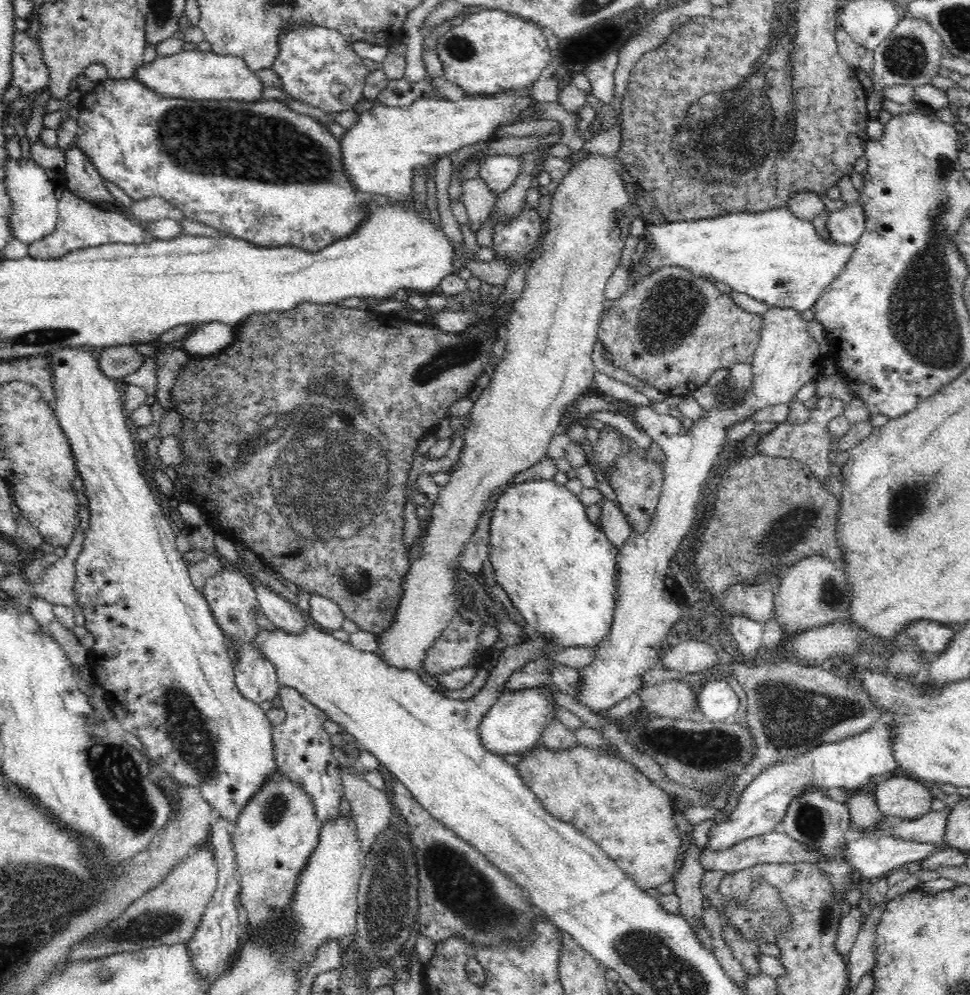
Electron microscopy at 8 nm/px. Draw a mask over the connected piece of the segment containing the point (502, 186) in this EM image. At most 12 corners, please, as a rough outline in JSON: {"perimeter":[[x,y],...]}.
{"perimeter":[[521,154],[486,157],[482,177],[497,196],[520,174]]}

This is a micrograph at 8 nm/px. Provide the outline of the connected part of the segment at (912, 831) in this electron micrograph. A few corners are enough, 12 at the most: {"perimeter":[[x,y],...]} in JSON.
{"perimeter":[[950,807],[903,819],[892,836],[942,842]]}

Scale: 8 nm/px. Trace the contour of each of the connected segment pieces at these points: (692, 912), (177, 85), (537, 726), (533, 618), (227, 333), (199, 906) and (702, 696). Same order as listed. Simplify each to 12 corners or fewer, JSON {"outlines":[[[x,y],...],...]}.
{"outlines":[[[691,837],[675,876],[679,915],[696,932],[702,924],[706,872]],[[156,56],[134,76],[161,97],[263,100],[244,59]],[[547,686],[504,691],[480,721],[484,748],[532,748],[555,717]],[[564,484],[502,492],[496,583],[559,648],[610,634],[619,549]],[[222,322],[198,325],[182,348],[196,357],[224,352],[235,337]],[[194,849],[68,963],[187,943],[216,892],[214,854]],[[718,679],[697,695],[703,720],[731,721],[743,695]]]}

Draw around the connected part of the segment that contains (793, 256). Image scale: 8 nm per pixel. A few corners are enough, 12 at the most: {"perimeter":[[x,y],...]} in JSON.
{"perimeter":[[789,208],[646,223],[645,257],[812,308],[856,245]]}

